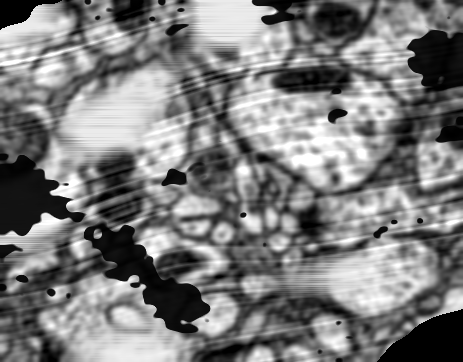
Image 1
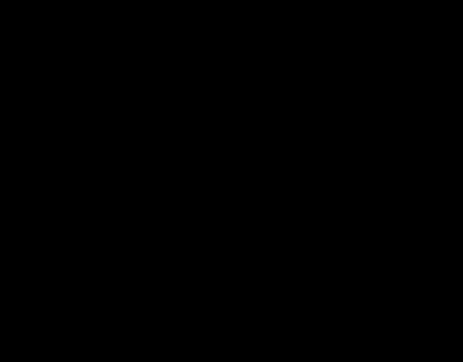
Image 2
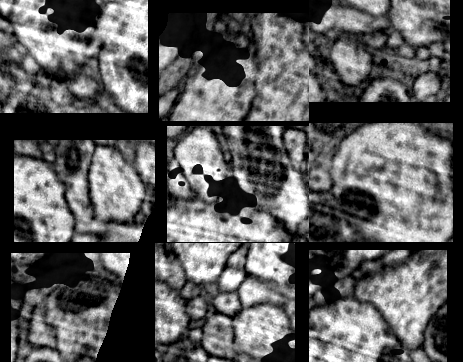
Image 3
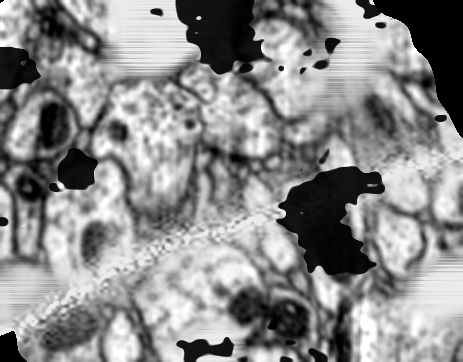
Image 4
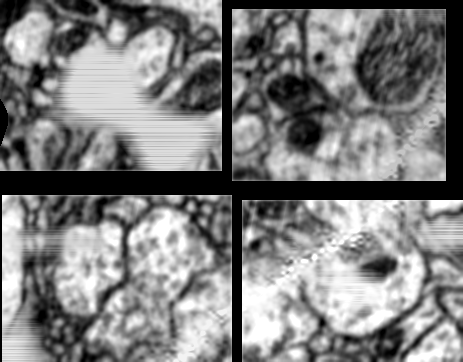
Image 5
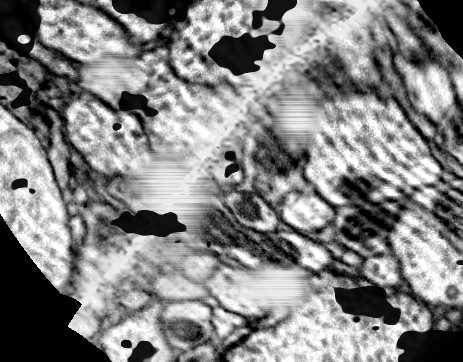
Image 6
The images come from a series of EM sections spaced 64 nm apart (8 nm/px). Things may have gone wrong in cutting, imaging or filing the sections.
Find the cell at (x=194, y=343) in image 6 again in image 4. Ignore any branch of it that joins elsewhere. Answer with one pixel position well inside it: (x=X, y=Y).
(x=461, y=197)

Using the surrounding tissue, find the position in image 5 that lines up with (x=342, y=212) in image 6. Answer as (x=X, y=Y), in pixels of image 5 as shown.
(x=281, y=113)

